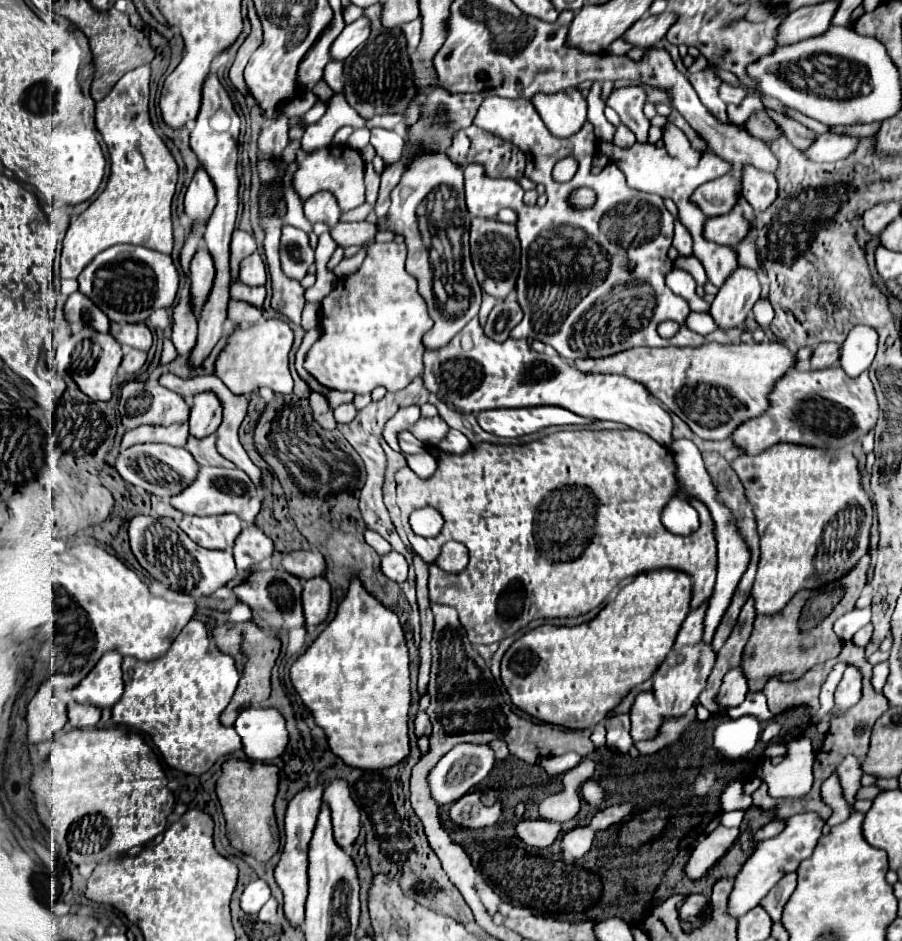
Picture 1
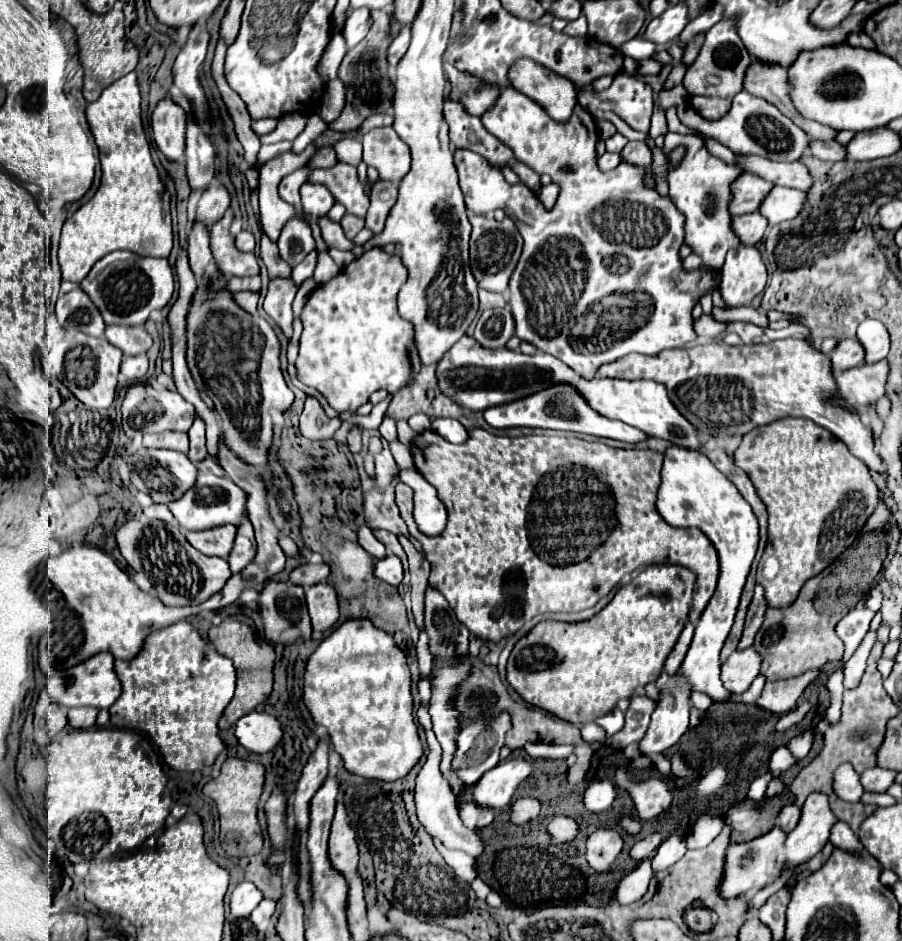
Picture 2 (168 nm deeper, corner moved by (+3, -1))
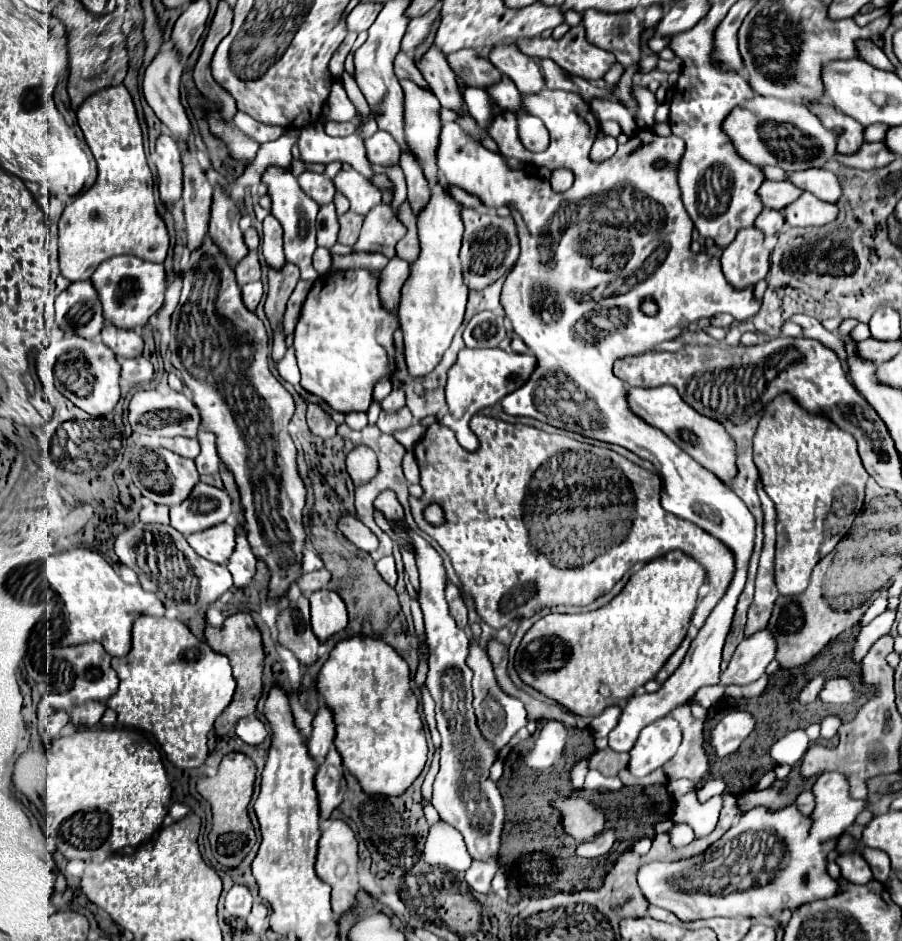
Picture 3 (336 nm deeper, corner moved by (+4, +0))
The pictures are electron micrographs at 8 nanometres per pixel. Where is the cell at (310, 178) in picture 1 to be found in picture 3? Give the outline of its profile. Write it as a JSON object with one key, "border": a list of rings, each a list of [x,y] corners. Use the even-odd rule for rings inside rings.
{"border":[[[341,170],[335,178],[333,184],[339,192],[343,192],[349,202],[351,202],[351,210],[357,214],[367,214],[373,206],[381,204],[381,190],[371,184],[367,178],[363,178],[359,172],[351,170]]]}

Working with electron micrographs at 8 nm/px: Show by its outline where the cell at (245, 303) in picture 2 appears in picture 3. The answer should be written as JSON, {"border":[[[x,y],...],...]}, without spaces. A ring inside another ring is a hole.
{"border":[[[249,282],[241,290],[243,290],[243,302],[245,302],[245,306],[249,310],[255,310],[257,304],[259,304],[259,300],[261,300],[261,296],[263,296],[263,284],[261,282]]]}

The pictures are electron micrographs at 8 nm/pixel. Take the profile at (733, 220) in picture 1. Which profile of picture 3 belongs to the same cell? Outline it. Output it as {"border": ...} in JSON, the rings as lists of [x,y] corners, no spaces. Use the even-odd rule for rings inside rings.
{"border":[[[765,208],[763,214],[759,214],[759,218],[755,220],[755,226],[759,226],[759,230],[763,230],[767,236],[777,234],[783,228],[783,224],[785,224],[783,212],[771,208]]]}

